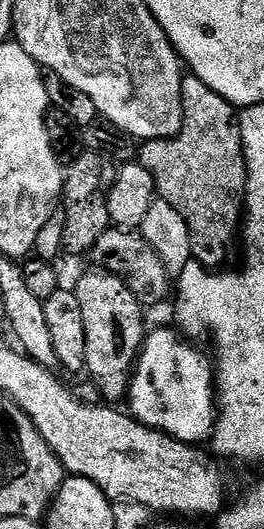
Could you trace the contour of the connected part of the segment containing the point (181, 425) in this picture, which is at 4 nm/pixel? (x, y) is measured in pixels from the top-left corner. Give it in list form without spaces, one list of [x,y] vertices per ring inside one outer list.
[[[173,329],[152,330],[146,336],[129,385],[127,409],[147,427],[168,433],[177,441],[205,443],[212,438],[217,424],[215,365],[210,354],[208,357],[196,349],[192,340]]]

